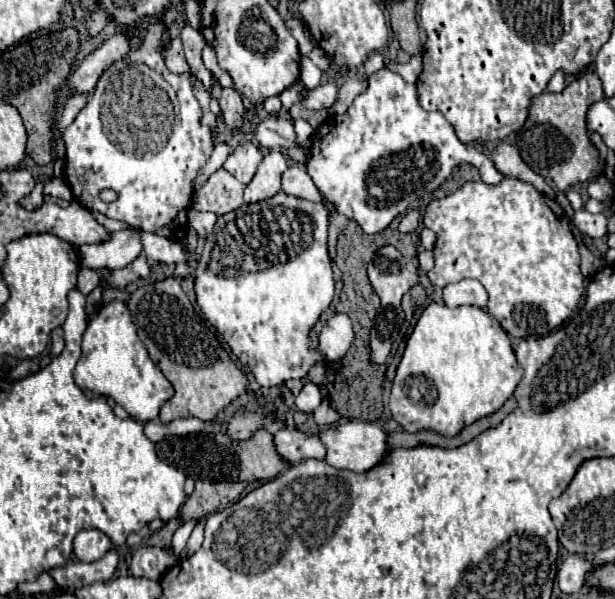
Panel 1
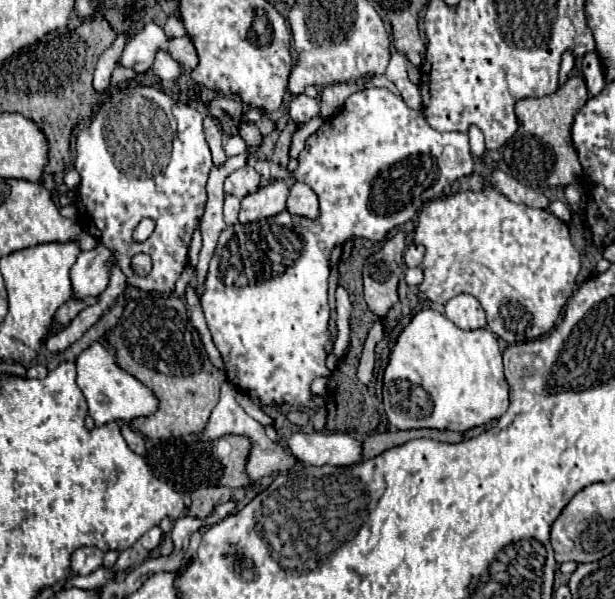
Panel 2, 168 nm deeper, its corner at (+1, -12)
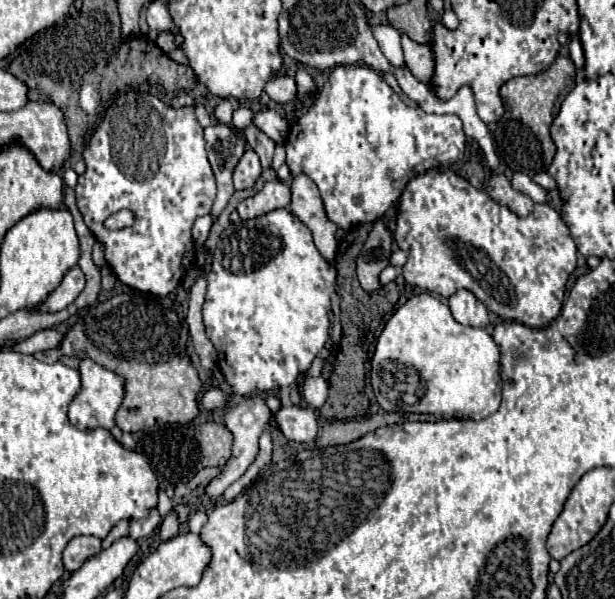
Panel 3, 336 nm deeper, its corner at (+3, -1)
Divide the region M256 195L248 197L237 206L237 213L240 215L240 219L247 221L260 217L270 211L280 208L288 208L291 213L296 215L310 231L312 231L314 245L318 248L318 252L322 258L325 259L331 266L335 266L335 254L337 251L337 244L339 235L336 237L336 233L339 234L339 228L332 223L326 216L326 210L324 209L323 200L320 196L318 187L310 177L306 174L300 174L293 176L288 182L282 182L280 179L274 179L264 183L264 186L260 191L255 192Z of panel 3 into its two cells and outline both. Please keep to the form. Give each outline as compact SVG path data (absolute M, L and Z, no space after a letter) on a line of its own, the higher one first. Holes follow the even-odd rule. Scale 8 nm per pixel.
M306 174L293 176L289 181L291 186L291 211L310 231L318 252L331 266L335 266L335 254L339 228L326 216L323 200L318 187Z
M278 178L264 183L262 189L255 194L240 201L237 206L237 213L243 221L260 217L275 209L287 208L291 203L290 183Z

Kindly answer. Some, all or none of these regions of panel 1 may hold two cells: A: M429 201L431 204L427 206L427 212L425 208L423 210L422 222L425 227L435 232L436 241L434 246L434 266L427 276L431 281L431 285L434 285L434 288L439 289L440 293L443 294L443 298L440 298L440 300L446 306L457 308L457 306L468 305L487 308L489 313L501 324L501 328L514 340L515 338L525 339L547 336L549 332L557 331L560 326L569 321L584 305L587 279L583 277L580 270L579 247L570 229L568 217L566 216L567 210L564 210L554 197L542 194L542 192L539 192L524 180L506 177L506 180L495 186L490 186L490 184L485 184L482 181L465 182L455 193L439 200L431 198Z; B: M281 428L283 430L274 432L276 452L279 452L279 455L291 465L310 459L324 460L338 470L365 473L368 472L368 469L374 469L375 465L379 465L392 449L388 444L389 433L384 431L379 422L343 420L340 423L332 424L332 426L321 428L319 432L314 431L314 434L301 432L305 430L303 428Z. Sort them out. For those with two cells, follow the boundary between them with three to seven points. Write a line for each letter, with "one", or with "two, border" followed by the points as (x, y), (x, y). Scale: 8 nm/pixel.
A: two, border (440, 290), (451, 281), (463, 278), (476, 279), (486, 292), (487, 307)
B: two, border (318, 432), (317, 435), (326, 448), (324, 460)

